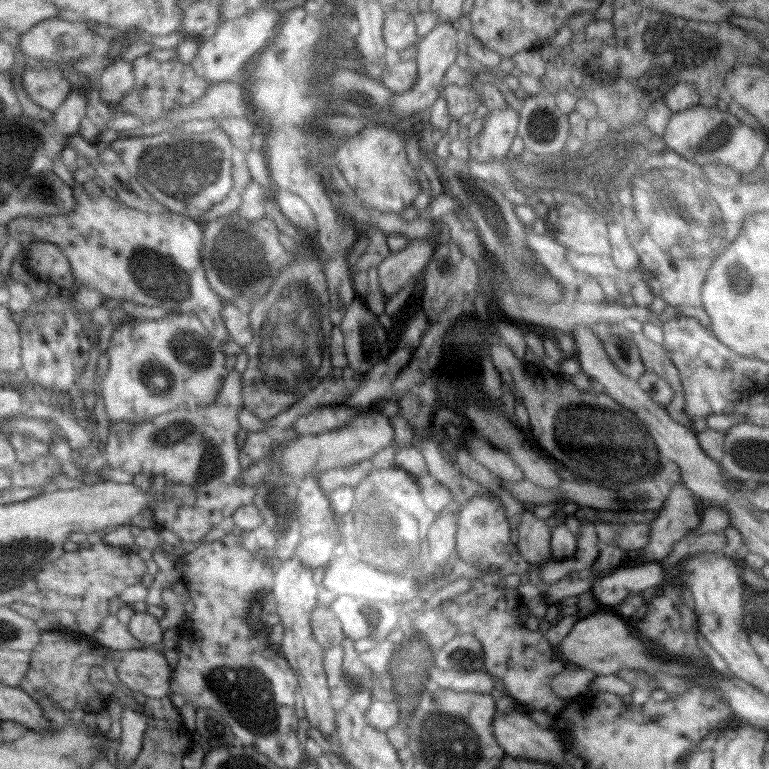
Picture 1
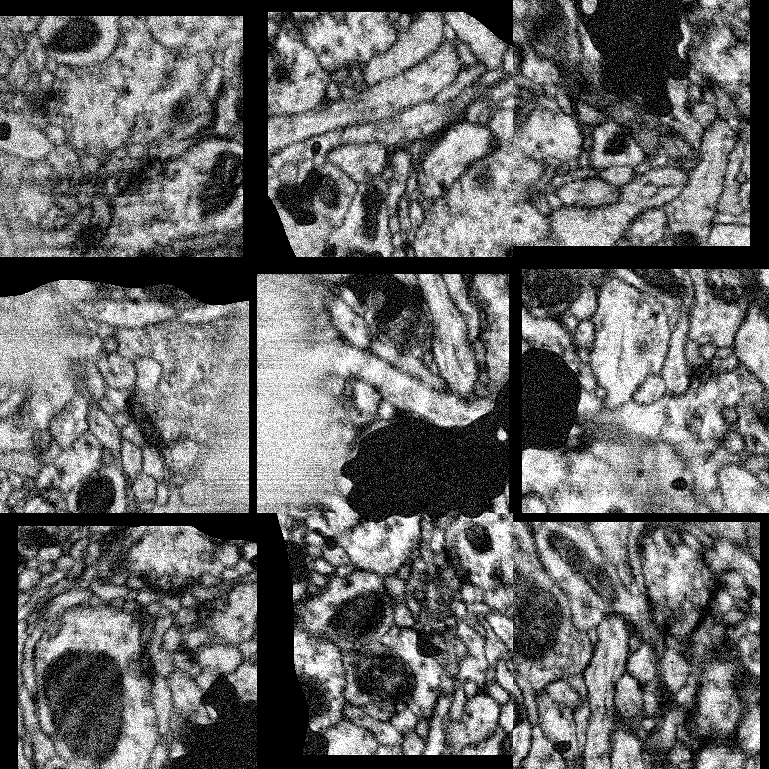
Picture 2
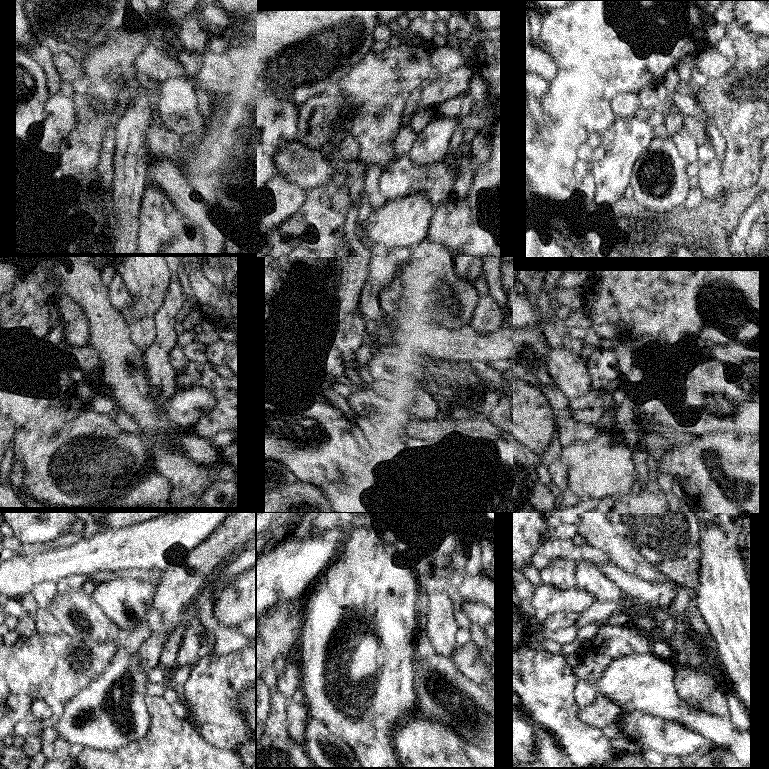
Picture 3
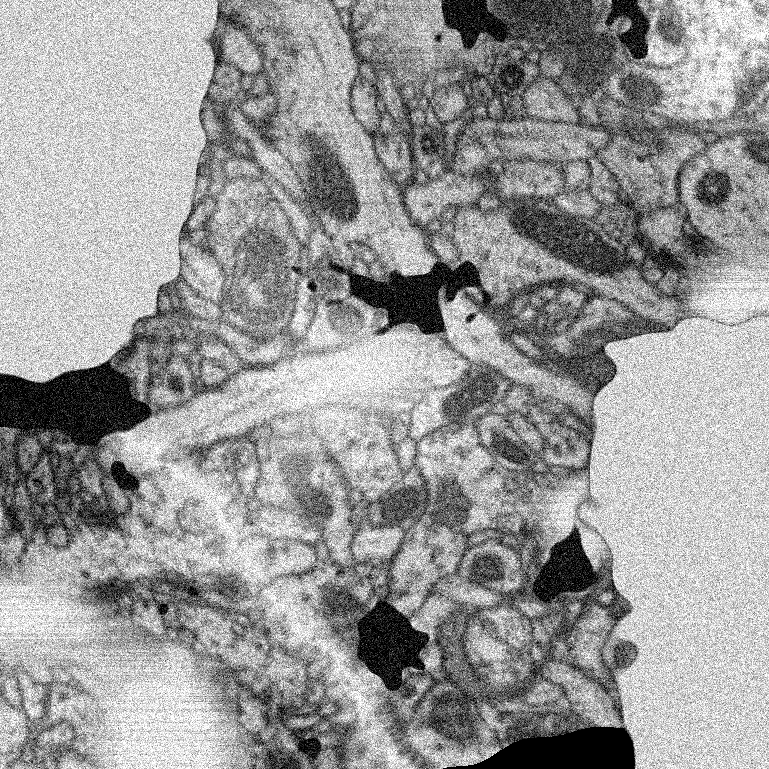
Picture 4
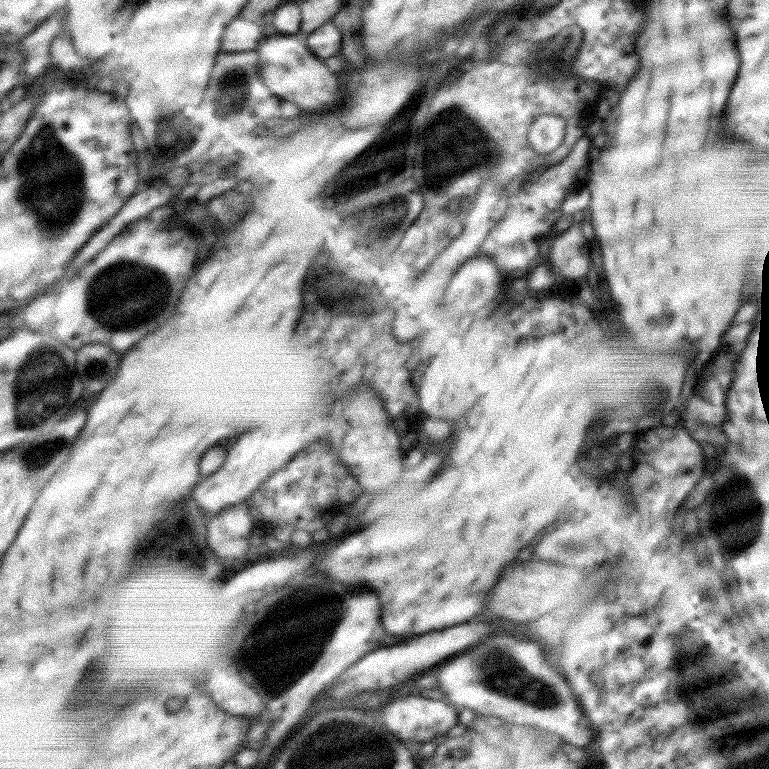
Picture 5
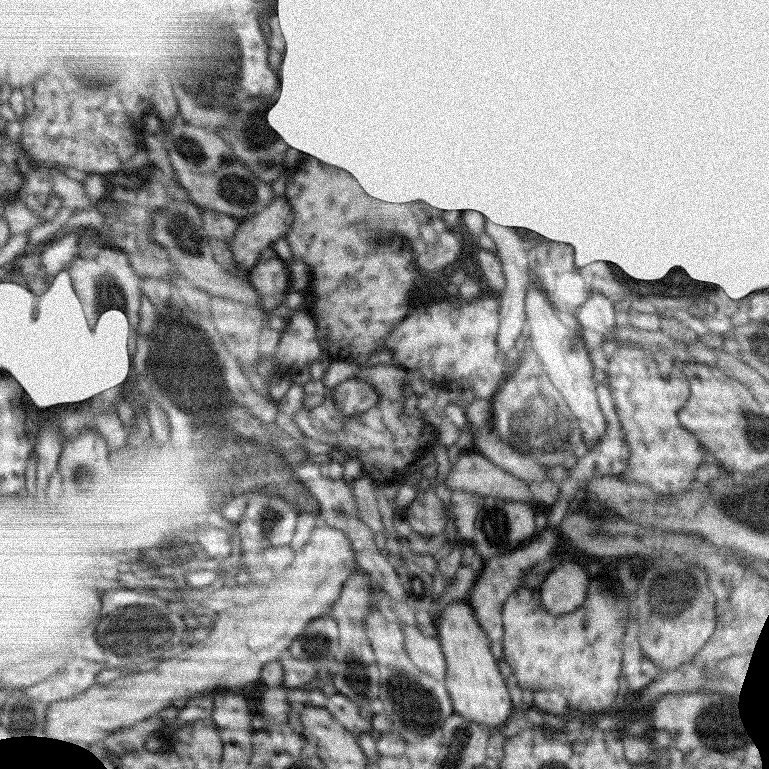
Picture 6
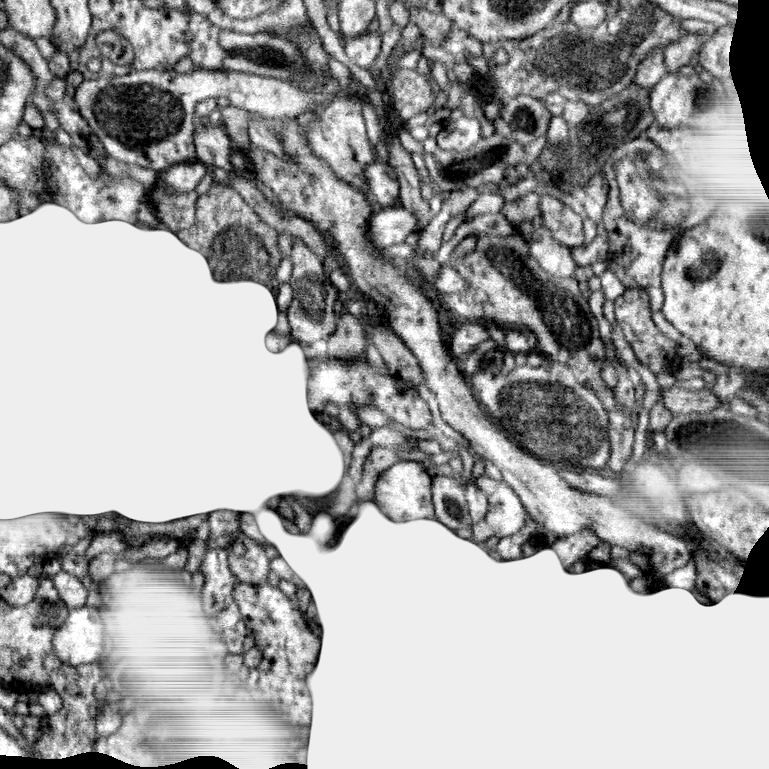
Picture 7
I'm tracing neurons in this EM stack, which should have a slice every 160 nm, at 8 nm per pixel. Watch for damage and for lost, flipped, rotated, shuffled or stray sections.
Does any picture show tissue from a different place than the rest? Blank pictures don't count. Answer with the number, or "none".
5

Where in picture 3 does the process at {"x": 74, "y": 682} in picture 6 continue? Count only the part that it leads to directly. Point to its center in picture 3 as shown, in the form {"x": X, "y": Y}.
{"x": 286, "y": 423}

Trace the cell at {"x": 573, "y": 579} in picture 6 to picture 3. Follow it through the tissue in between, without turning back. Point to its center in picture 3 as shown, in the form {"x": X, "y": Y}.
{"x": 641, "y": 684}

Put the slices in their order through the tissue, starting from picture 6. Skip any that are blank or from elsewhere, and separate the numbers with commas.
6, 2, 3, 1, 7, 4

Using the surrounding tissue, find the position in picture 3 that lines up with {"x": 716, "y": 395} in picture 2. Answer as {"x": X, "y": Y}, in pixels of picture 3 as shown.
{"x": 214, "y": 354}

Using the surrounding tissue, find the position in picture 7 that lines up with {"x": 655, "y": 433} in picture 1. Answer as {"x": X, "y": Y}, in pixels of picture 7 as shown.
{"x": 589, "y": 410}

